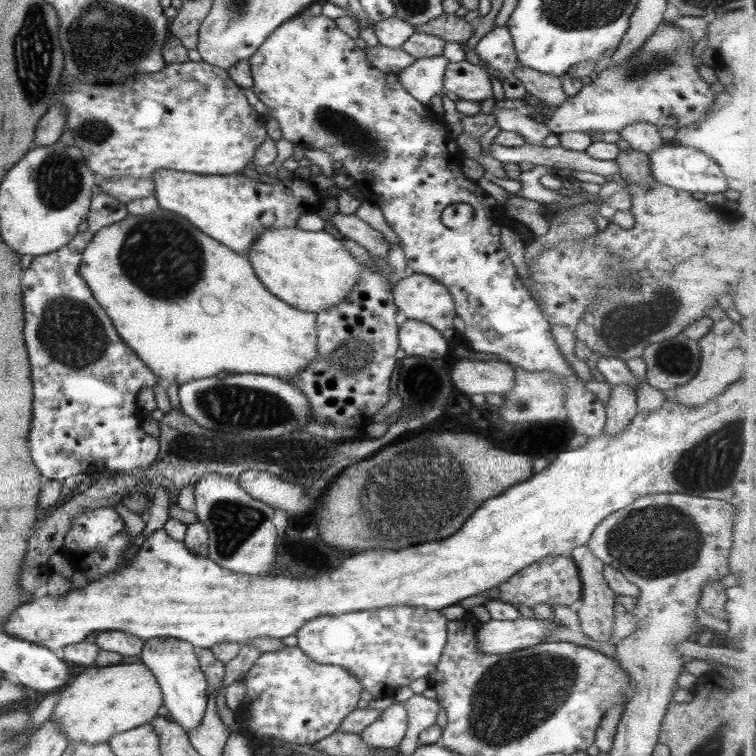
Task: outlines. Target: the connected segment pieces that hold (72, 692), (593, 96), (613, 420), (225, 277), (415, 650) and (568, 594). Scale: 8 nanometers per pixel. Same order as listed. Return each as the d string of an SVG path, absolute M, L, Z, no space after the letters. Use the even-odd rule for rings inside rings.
M140 664L91 665L61 688L51 709L49 721L59 727L66 742L99 744L111 735L132 730L157 717L162 694L155 677Z
M660 23L655 32L645 41L637 52L626 62L608 66L597 74L595 80L583 85L575 96L559 104L544 126L550 134L559 135L565 132L599 131L621 132L625 124L647 122L659 128L669 126L679 130L683 126L701 124L707 120L707 110L713 105L716 96L709 86L697 75L697 66L691 63L692 42L688 36L672 26L671 23Z
M627 386L611 387L611 394L604 404L606 421L602 432L614 435L621 432L638 413L635 394Z
M158 208L149 214L139 216L128 214L119 222L100 228L81 253L79 274L89 287L92 297L110 318L119 338L137 355L137 358L157 379L161 379L166 384L175 382L175 384L180 385L201 378L222 375L221 372L229 372L229 374L265 374L279 379L287 379L288 377L295 377L295 374L305 370L306 366L316 360L316 314L297 310L286 302L275 298L275 295L269 294L261 281L255 276L245 255L238 255L223 244L203 235L194 225L178 214L171 214L171 212L165 212L165 210Z
M393 606L324 615L305 622L294 635L297 648L316 664L340 666L361 683L372 699L392 698L399 686L426 677L438 664L446 644L446 619L437 610Z
M551 554L537 562L526 566L516 572L505 583L499 584L498 595L494 600L502 601L507 604L517 606L533 606L541 603L547 605L569 606L581 598L582 584L578 575L578 568L569 557Z

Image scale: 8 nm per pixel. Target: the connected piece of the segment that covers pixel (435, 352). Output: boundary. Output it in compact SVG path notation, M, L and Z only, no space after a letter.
M406 319L398 326L398 348L406 356L439 358L447 352L447 342L427 323Z

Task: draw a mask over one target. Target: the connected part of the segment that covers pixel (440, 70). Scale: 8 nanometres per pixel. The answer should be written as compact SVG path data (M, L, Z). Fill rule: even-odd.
M435 55L430 57L421 57L414 61L397 73L398 81L401 86L411 95L415 101L426 105L433 98L434 94L441 94L443 91L442 80L445 67L448 60L443 55Z

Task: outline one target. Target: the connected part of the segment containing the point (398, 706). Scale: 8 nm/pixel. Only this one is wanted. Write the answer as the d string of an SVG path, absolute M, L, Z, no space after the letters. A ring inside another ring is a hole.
M393 701L380 714L381 716L363 729L359 736L367 746L374 749L396 750L407 729L407 709L403 702Z

